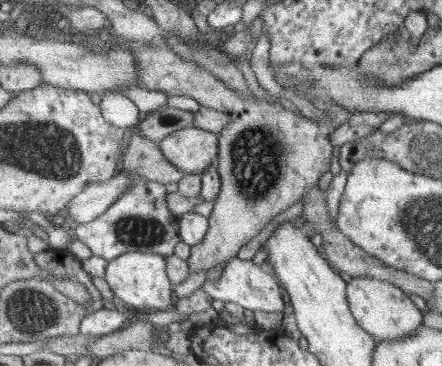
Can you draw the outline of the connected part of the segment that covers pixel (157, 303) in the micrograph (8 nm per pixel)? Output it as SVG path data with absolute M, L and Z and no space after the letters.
M131 251L109 262L106 268L106 279L120 301L128 305L151 311L169 309L173 308L176 296L168 266L168 259L164 255Z

